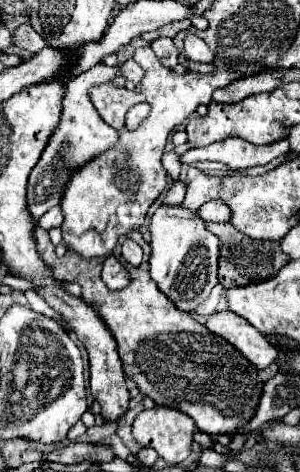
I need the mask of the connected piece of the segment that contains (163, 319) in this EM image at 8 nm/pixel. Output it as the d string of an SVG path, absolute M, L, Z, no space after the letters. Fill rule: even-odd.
M35 227L35 237L39 241L39 255L53 267L55 277L83 287L83 301L91 305L111 329L117 339L125 375L135 381L143 395L151 397L157 405L183 411L195 421L199 431L209 435L233 435L253 419L263 395L259 369L231 347L231 343L197 323L191 313L177 309L157 289L149 277L147 255L139 267L127 265L131 273L129 287L111 291L101 281L101 259L83 259L71 249L59 259L45 229Z

